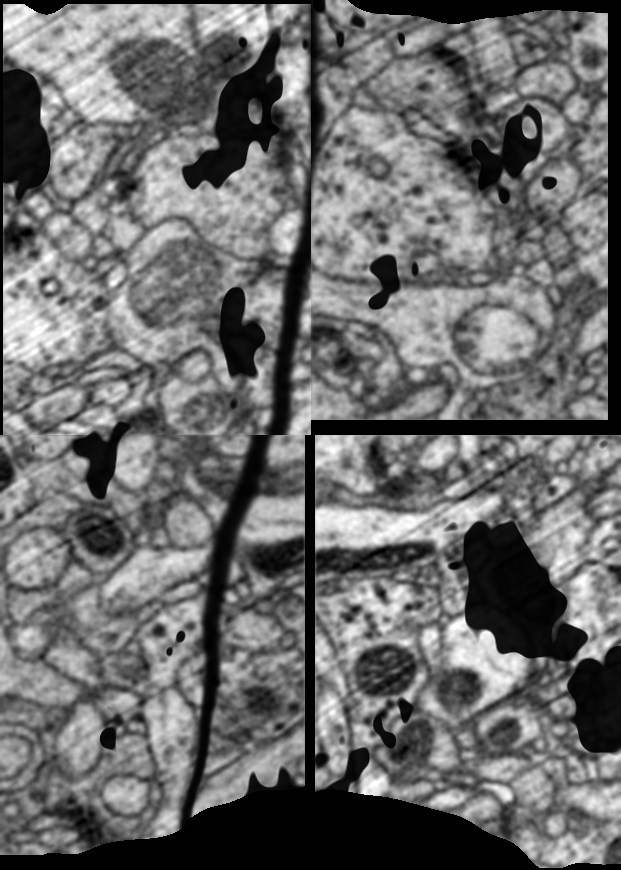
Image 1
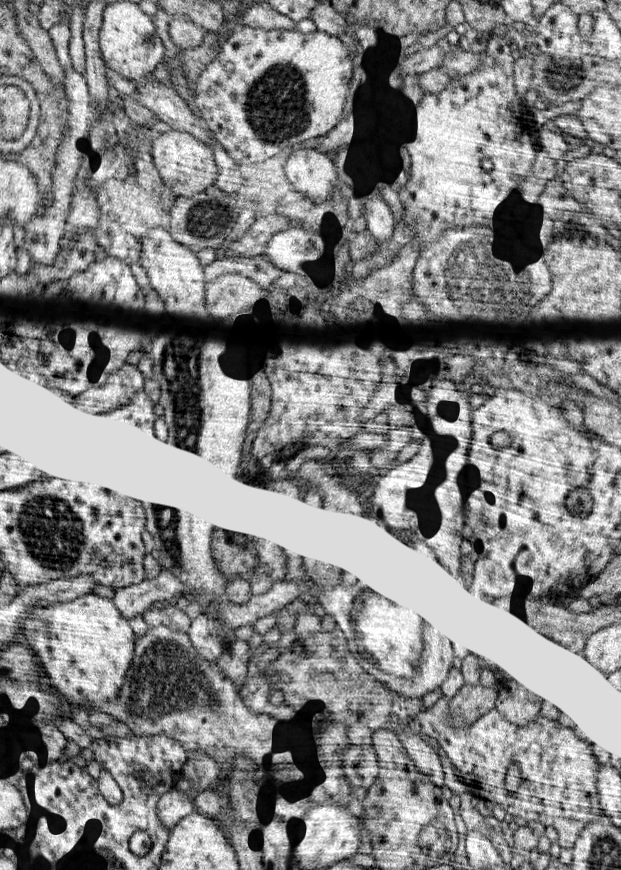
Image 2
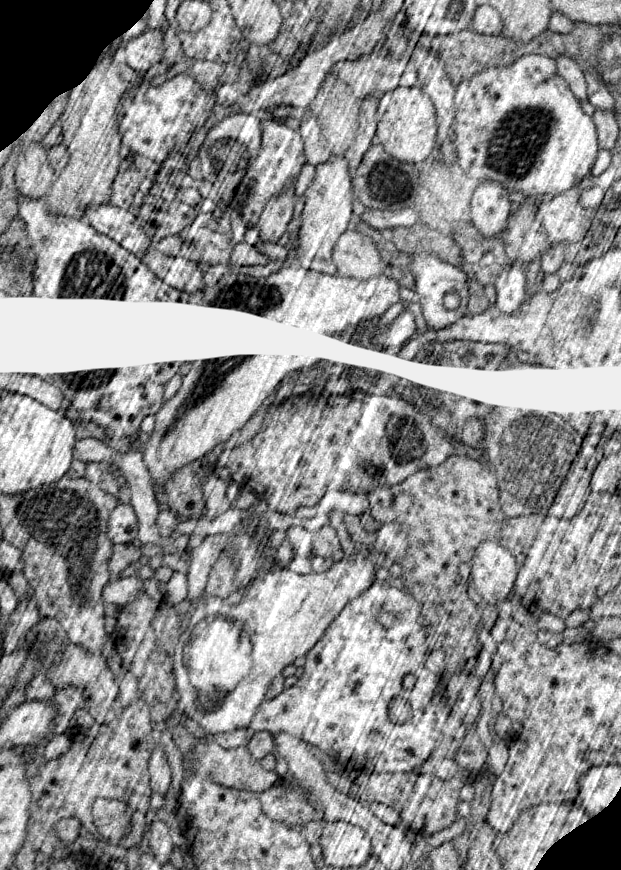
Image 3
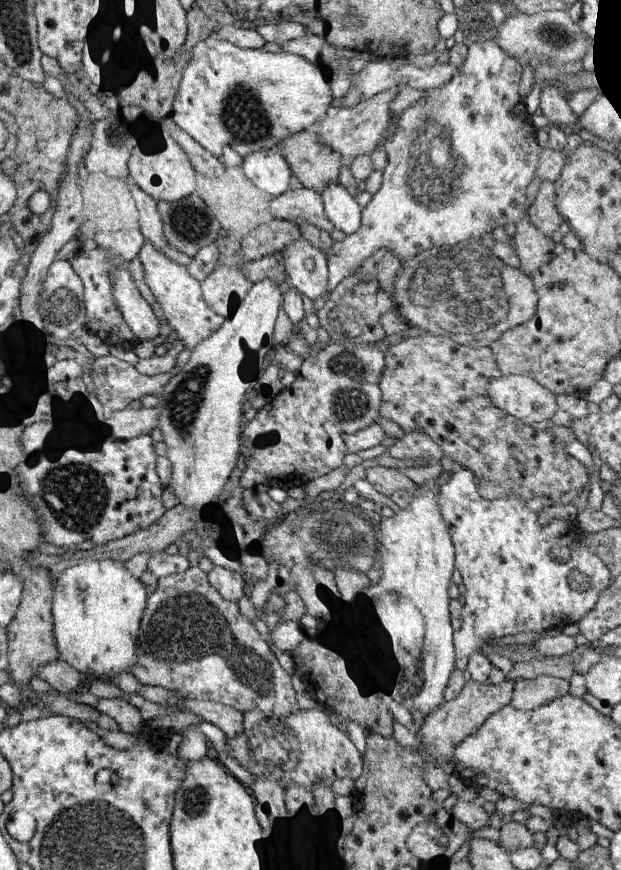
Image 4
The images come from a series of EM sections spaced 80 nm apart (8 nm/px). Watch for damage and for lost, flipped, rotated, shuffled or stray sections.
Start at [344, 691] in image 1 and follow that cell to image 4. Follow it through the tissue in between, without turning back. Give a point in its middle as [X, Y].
[129, 424]

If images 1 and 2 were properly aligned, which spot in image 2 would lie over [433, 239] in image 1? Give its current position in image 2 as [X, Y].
[505, 539]

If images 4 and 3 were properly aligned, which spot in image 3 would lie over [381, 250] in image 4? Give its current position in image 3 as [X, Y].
[516, 342]

